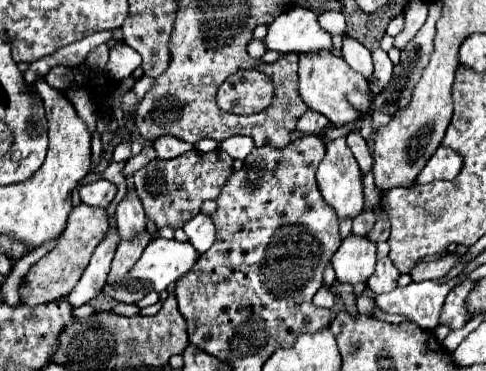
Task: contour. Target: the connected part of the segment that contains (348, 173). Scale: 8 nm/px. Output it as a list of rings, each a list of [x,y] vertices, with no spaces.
[[[337,138],[337,140],[327,142],[327,154],[317,168],[317,184],[319,184],[321,196],[325,198],[325,202],[329,206],[335,208],[339,220],[353,218],[353,216],[357,216],[357,212],[363,210],[363,204],[365,204],[363,174],[359,170],[359,164],[355,162],[355,156],[351,154],[345,138]]]

